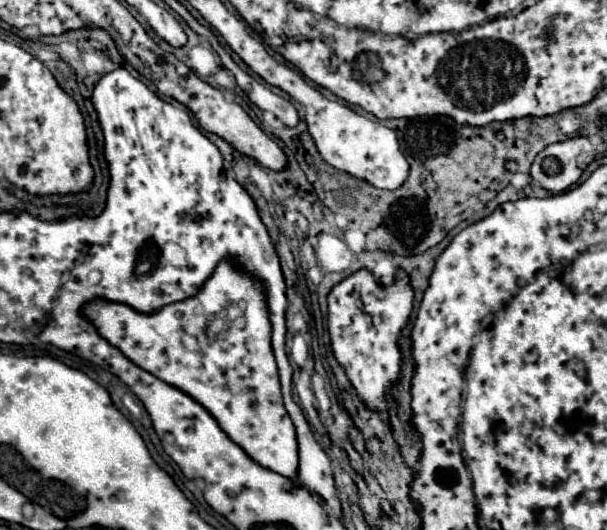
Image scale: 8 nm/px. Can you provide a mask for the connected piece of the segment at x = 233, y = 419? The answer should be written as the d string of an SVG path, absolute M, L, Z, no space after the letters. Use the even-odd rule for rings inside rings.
M226 258L218 262L196 296L166 304L152 314L102 298L86 302L80 312L106 342L118 348L138 368L182 390L204 406L226 436L254 462L294 480L298 474L298 440L296 428L282 404L262 280ZM184 334L198 338L198 352L184 348Z

